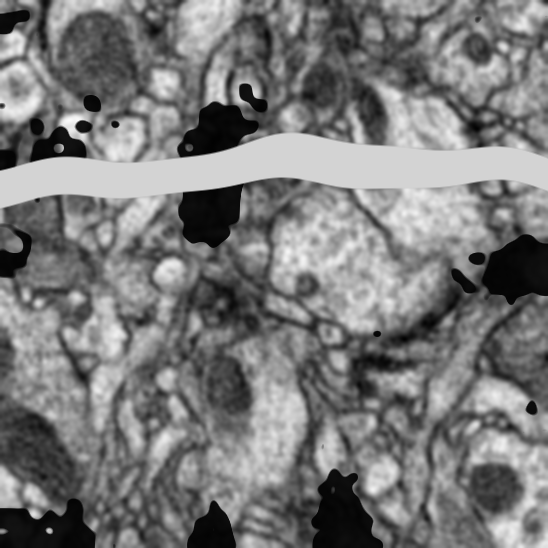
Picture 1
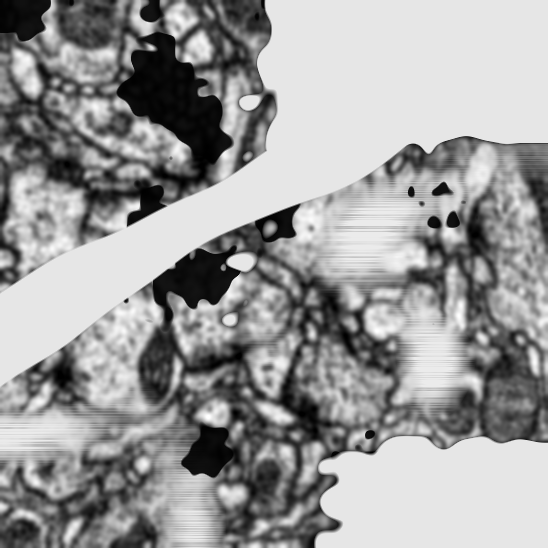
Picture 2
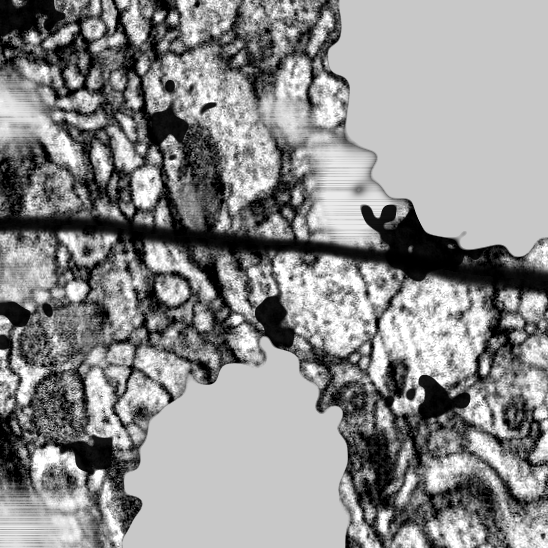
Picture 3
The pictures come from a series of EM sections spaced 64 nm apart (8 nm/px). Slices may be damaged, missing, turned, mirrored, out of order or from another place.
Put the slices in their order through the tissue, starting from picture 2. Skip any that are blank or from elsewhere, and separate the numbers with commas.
2, 1, 3

